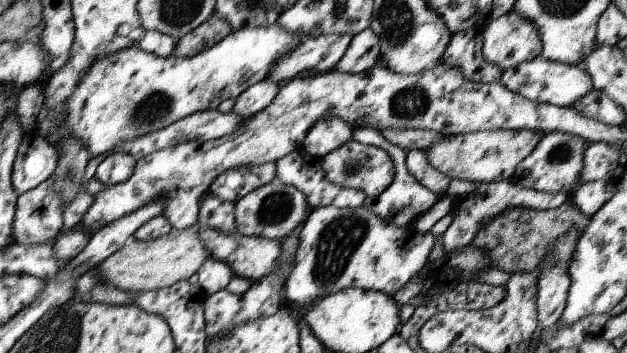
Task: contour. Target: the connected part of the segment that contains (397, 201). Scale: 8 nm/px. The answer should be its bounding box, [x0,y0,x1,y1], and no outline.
[351,127,436,227]

